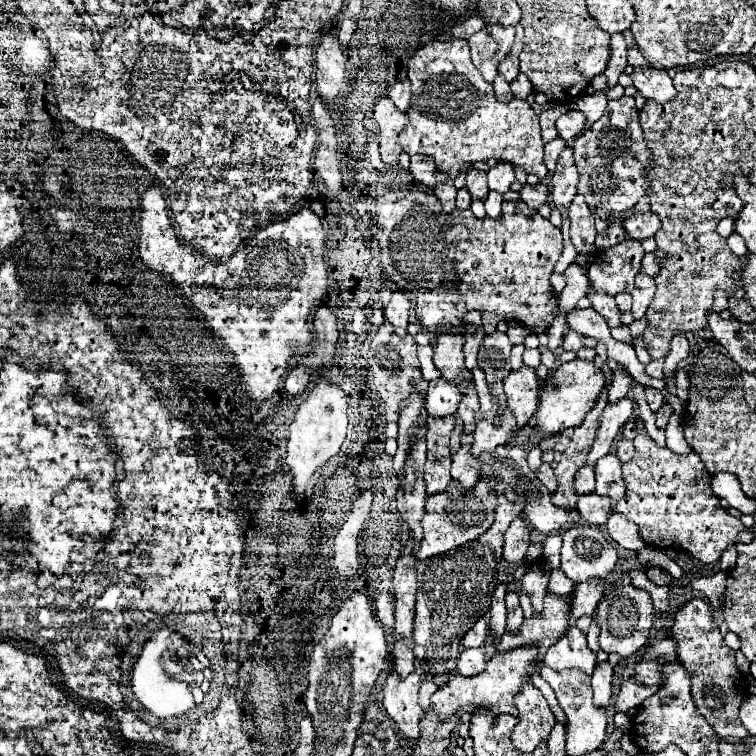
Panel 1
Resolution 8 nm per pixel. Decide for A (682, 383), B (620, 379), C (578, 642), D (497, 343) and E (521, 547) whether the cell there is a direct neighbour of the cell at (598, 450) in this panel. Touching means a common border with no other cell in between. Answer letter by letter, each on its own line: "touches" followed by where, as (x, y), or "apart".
A: apart
B: touches (618, 400)
C: apart
D: apart
E: apart

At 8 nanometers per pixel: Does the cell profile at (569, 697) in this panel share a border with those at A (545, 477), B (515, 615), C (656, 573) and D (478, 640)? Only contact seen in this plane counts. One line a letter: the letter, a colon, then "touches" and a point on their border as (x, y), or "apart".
A: apart
B: apart
C: apart
D: apart

